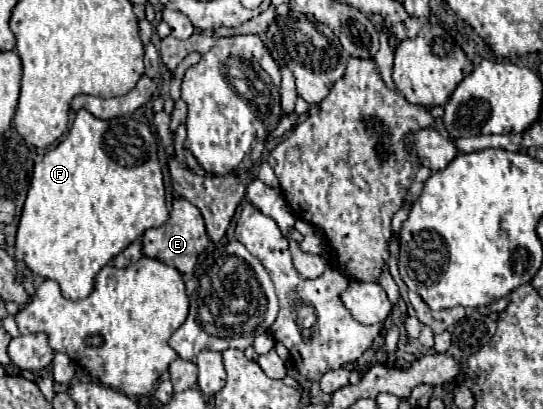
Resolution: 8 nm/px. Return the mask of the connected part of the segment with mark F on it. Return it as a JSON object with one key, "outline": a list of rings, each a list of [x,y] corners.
{"outline":[[[80,109],[70,131],[60,139],[60,145],[46,151],[44,159],[34,167],[28,197],[20,215],[16,255],[32,273],[56,281],[64,297],[84,299],[94,291],[96,275],[106,263],[110,263],[132,241],[140,239],[148,229],[160,227],[166,221],[168,209],[164,199],[162,169],[158,163],[156,139],[150,127],[134,121],[132,117],[102,121],[86,109]]]}

